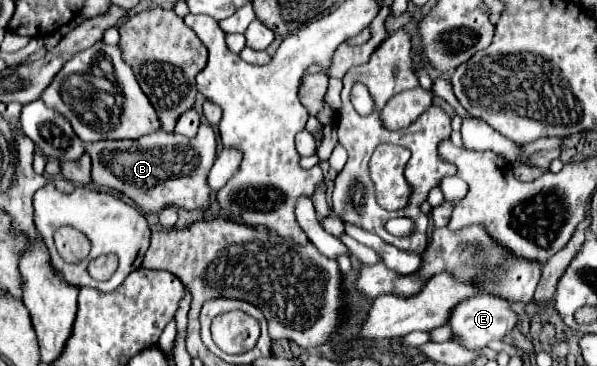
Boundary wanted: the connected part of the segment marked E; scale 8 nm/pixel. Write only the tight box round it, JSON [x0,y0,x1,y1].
[448,295,518,349]

